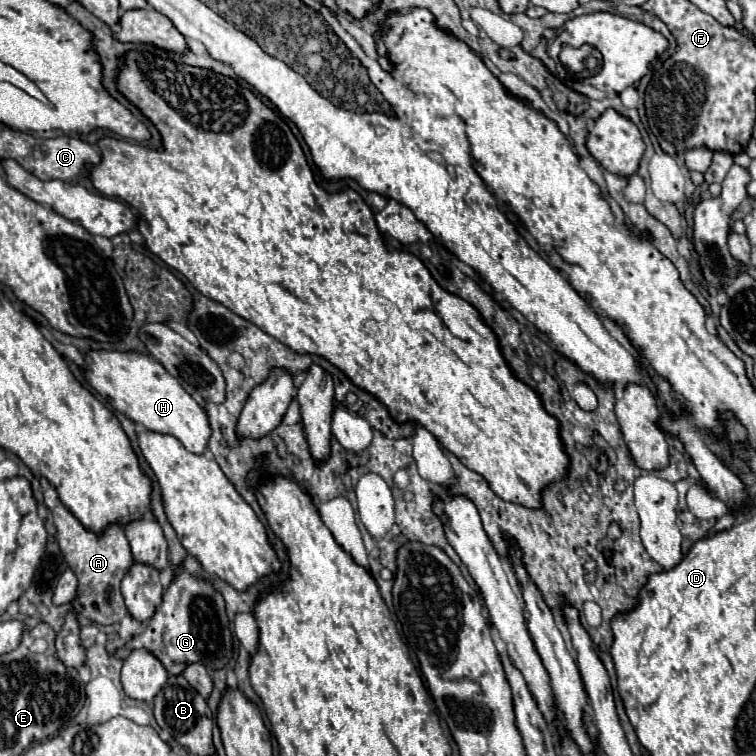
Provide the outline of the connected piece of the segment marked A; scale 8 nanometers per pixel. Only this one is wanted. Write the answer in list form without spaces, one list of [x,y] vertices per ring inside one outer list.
[[[48,485],[44,489],[44,501],[54,517],[54,525],[58,529],[58,545],[62,549],[62,555],[64,555],[68,567],[78,577],[78,591],[72,601],[74,611],[78,611],[80,615],[88,617],[90,621],[94,621],[98,625],[118,623],[128,613],[122,593],[120,593],[120,581],[134,561],[122,525],[112,523],[110,527],[104,529],[104,533],[94,533],[94,531],[86,529],[70,513],[70,509],[62,505],[62,501],[58,499],[58,493],[52,485]]]

